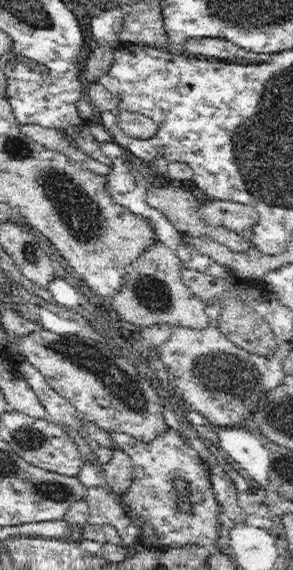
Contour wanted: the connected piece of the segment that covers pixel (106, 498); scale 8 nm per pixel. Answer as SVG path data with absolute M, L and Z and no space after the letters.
M89 487L86 490L85 501L89 504L90 516L84 525L111 524L122 537L120 546L134 546L140 530L133 524L123 506L108 491L102 487Z

